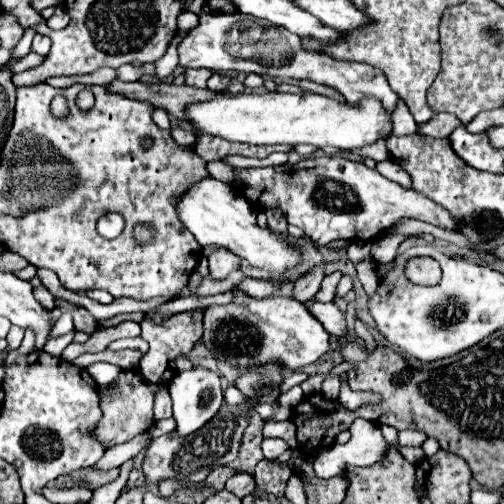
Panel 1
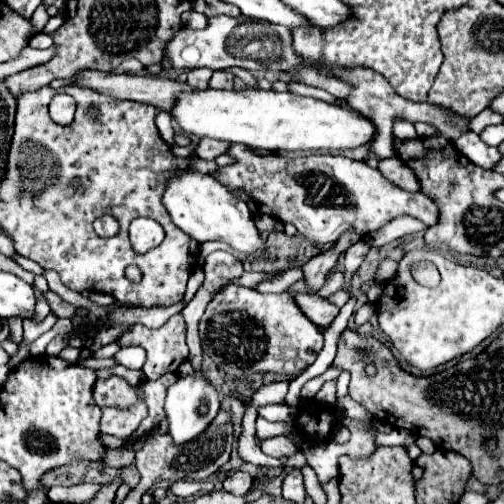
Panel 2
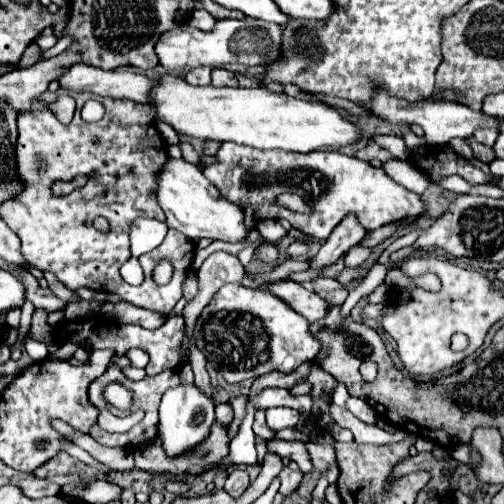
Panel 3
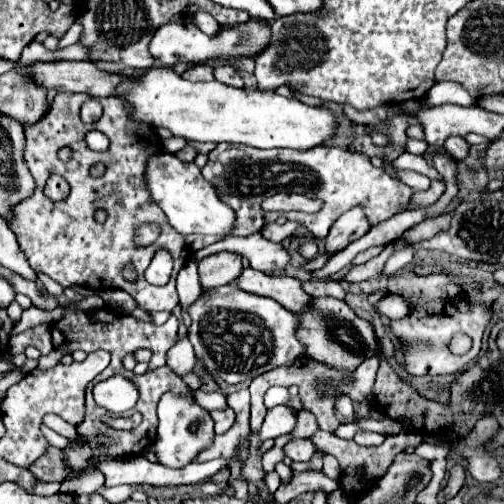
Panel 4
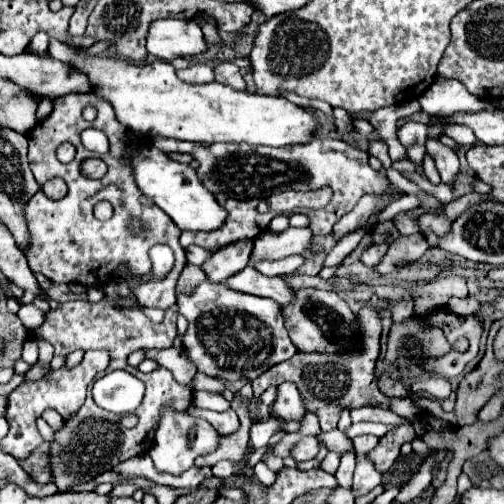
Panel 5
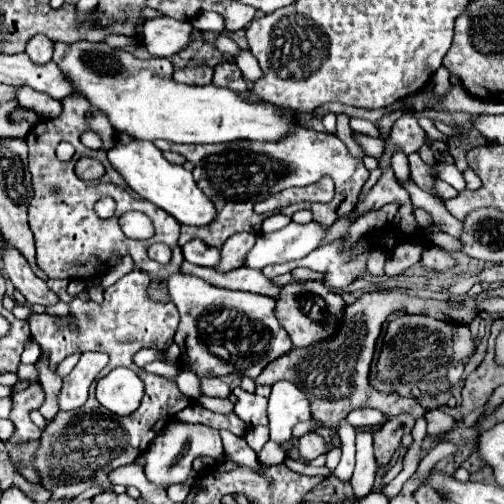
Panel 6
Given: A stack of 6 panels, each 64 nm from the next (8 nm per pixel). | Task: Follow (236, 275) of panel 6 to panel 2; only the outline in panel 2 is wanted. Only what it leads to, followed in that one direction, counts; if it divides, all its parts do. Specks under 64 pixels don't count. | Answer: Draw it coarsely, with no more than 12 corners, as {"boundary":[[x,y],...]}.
{"boundary":[[310,292],[292,294],[306,316],[330,328],[338,306]]}

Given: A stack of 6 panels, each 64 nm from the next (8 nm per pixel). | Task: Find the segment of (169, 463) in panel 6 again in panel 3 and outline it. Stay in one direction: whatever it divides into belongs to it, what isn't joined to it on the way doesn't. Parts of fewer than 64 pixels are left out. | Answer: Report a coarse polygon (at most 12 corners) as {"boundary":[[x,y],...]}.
{"boundary":[[194,382],[170,388],[158,434],[168,456],[208,436],[214,400]]}

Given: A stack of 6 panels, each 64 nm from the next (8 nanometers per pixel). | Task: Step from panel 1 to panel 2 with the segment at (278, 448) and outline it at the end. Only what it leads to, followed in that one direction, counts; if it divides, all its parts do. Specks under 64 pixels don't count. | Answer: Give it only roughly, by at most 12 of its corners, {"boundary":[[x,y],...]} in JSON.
{"boundary":[[284,436],[262,440],[262,452],[274,458],[296,452]]}

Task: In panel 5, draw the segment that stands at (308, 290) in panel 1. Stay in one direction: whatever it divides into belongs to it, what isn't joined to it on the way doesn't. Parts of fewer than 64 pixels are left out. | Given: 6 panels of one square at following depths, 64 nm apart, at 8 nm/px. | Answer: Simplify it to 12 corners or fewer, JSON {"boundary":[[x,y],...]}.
{"boundary":[[364,196],[332,230],[338,242],[346,234],[366,228],[376,196]]}

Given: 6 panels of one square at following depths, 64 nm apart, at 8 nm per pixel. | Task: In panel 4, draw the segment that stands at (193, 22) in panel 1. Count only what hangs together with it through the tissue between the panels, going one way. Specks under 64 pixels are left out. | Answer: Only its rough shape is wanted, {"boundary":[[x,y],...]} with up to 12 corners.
{"boundary":[[196,12],[194,22],[204,34],[216,32],[216,20],[206,12]]}

